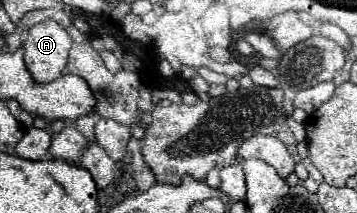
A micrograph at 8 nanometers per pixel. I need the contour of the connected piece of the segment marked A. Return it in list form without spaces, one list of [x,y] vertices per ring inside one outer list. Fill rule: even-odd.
[[[42,21],[28,29],[24,39],[24,63],[38,83],[50,83],[66,69],[72,37],[56,21]]]

